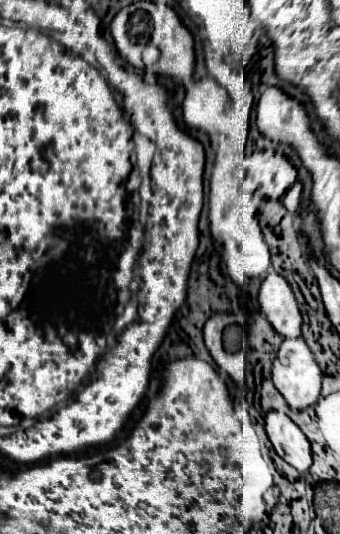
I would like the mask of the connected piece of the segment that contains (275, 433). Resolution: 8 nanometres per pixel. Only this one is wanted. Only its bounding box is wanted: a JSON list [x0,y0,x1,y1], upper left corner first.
[266,410,312,472]

